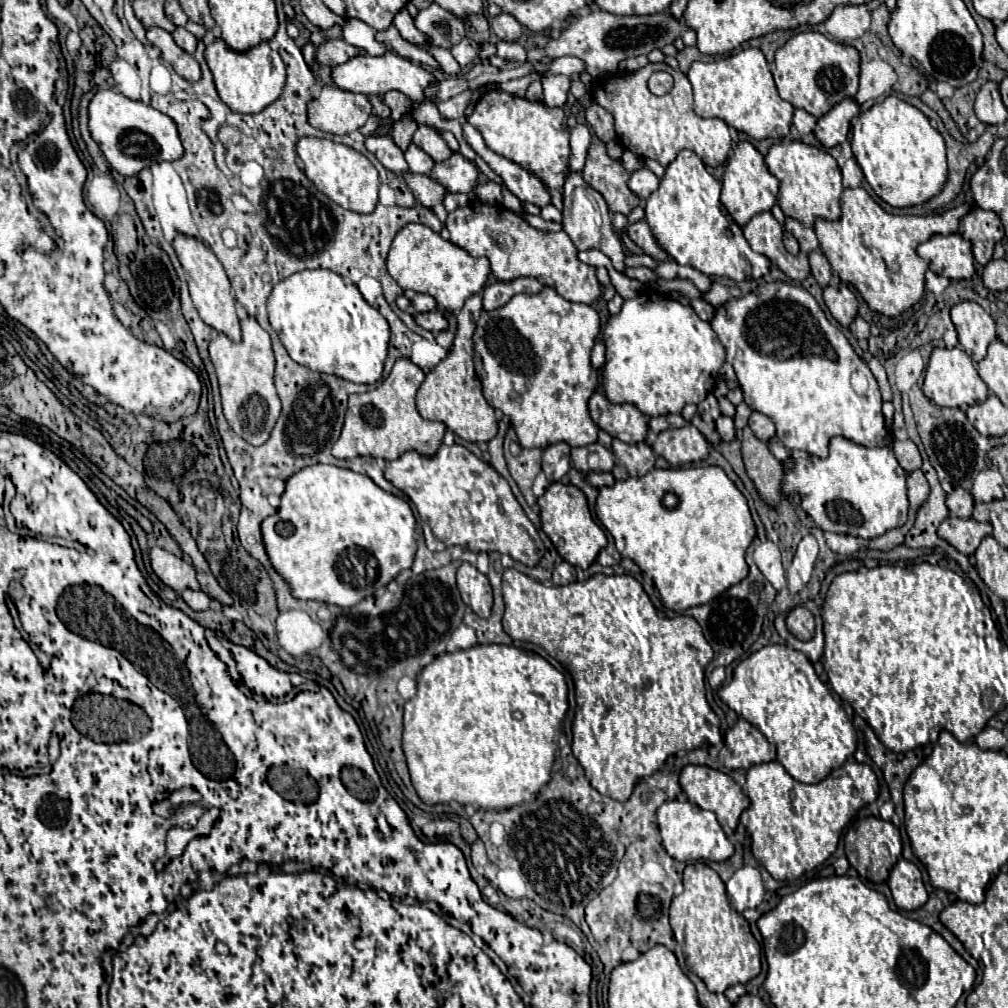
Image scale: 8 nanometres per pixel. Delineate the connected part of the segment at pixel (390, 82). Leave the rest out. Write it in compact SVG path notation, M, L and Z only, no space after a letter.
M388 50L380 57L370 57L370 55L358 55L352 57L350 61L346 61L344 65L334 67L332 71L332 81L346 91L354 91L354 93L368 93L368 95L384 95L392 89L404 93L410 99L420 99L422 91L436 81L434 73L430 69L426 69L424 65L412 63L406 57L400 57L394 50Z

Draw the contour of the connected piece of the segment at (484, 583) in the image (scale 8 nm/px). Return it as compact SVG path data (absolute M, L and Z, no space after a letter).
M462 563L458 567L458 591L468 607L478 617L488 617L492 609L492 587L484 573L480 573L474 565Z

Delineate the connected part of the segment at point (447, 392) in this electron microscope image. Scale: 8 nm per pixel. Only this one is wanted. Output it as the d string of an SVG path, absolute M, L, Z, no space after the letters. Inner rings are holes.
M474 293L472 297L466 299L464 307L458 313L458 333L448 357L440 361L440 365L436 365L436 369L432 369L426 375L416 395L416 407L424 419L442 421L458 437L472 443L490 441L498 433L496 413L482 395L482 383L474 371L472 361L472 333L476 329L480 311L482 311L482 295Z

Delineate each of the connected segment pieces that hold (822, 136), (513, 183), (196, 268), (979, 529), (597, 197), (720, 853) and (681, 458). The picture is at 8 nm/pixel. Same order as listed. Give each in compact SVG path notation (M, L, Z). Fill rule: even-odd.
M852 97L836 103L824 117L818 119L814 133L824 147L834 147L846 141L852 117L858 115L858 103Z
M468 121L462 123L462 133L468 145L490 165L490 169L504 181L506 189L514 193L522 203L534 203L538 207L546 207L550 203L550 193L546 185L534 173L488 149L480 131L472 127Z
M176 237L172 241L172 247L176 249L184 271L190 275L190 281L188 281L190 295L202 321L210 325L212 329L216 329L218 333L224 333L228 339L240 343L242 331L240 331L240 321L236 315L236 299L232 295L232 287L230 287L230 281L226 277L222 263L216 259L212 249L204 241L198 241L194 237Z
M948 517L938 527L938 537L948 541L954 549L958 549L964 555L972 555L980 541L990 533L992 525L960 517Z
M570 173L566 177L564 183L564 211L562 211L564 219L564 231L570 235L572 243L576 245L576 249L600 249L602 253L606 253L612 263L616 265L616 269L622 273L624 271L624 251L622 251L622 243L616 237L614 229L612 229L612 219L606 207L606 201L600 193L596 193L596 189L592 189L582 173ZM578 231L578 233L576 233Z
M666 801L658 807L658 827L662 845L676 861L726 861L734 853L734 845L724 835L716 815L700 809L690 801Z
M684 425L680 429L662 431L652 443L656 455L664 457L670 465L696 463L708 457L708 441L694 425Z

